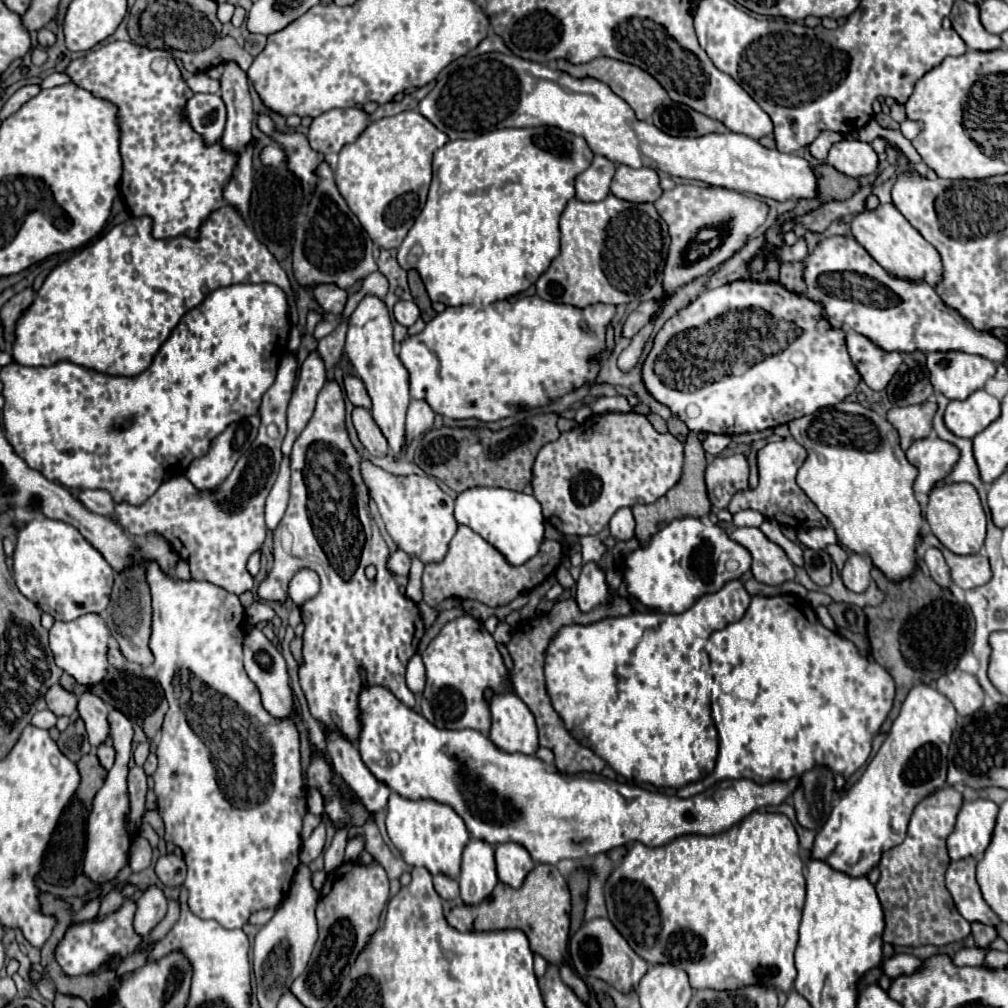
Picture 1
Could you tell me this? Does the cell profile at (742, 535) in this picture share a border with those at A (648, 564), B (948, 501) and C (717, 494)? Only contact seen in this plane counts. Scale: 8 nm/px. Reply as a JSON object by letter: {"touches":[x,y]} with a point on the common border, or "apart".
{"A":{"touches":[742,546]},"B":"apart","C":"apart"}

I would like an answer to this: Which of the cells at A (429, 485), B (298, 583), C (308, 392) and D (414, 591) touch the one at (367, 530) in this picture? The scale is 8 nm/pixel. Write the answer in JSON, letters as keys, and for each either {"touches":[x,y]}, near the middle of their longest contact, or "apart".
{"A":{"touches":[363,478]},"B":{"touches":[318,578]},"C":{"touches":[309,420]},"D":{"touches":[408,597]}}

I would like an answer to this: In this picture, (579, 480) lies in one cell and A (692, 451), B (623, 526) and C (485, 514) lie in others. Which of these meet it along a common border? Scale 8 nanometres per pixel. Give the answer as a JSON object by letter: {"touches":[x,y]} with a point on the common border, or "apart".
{"A":{"touches":[672,487]},"B":{"touches":[616,511]},"C":{"touches":[540,506]}}

